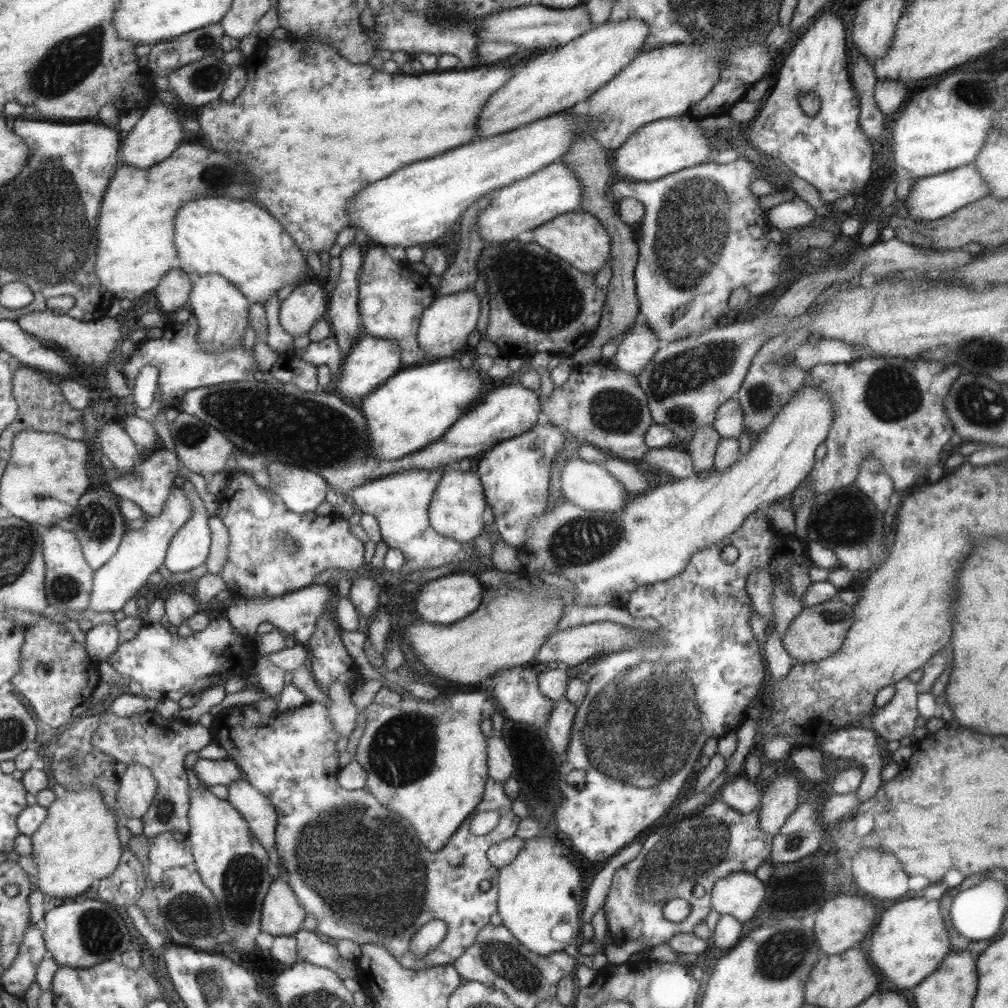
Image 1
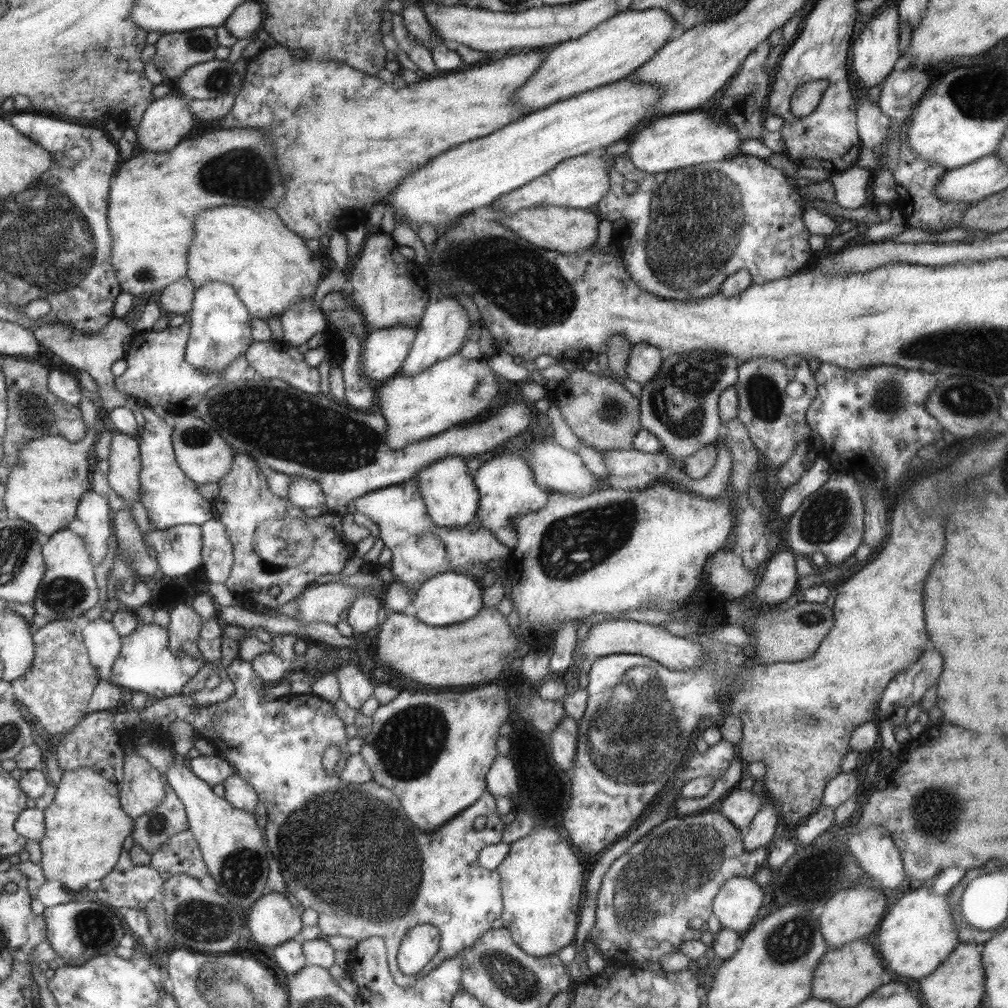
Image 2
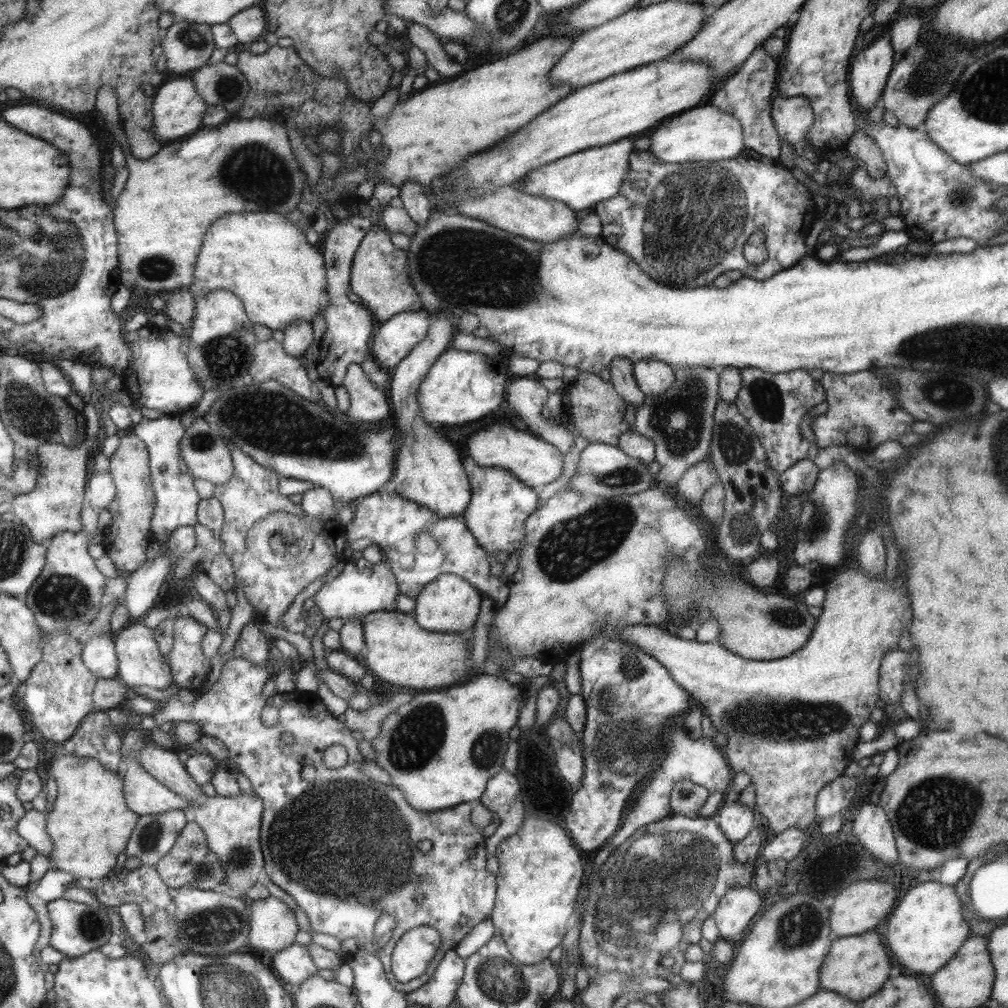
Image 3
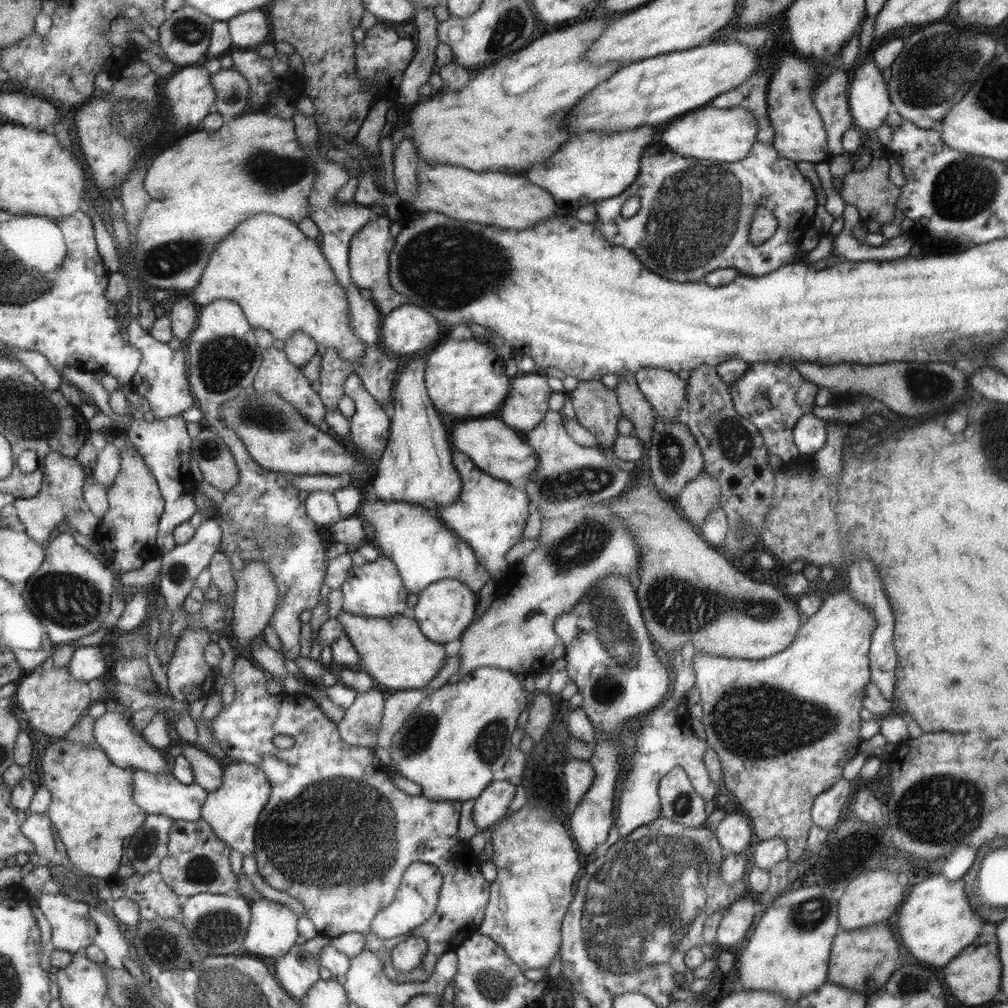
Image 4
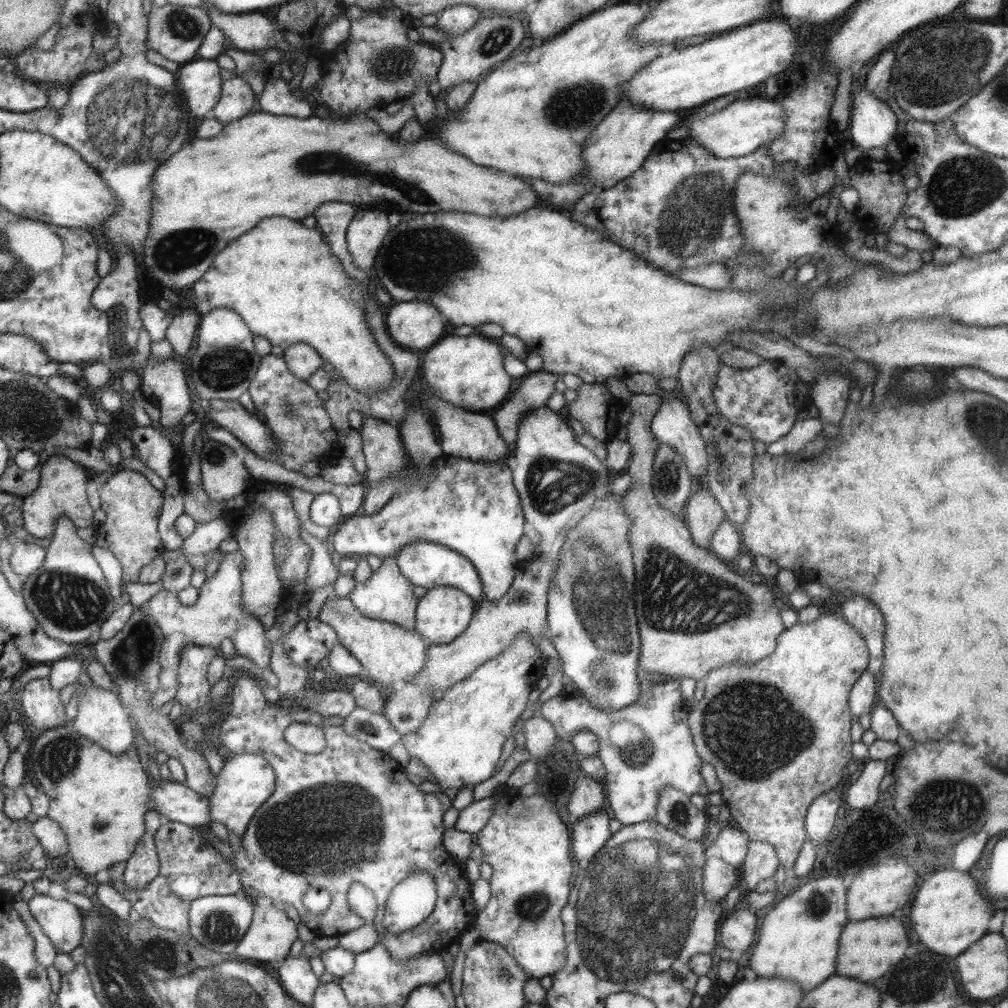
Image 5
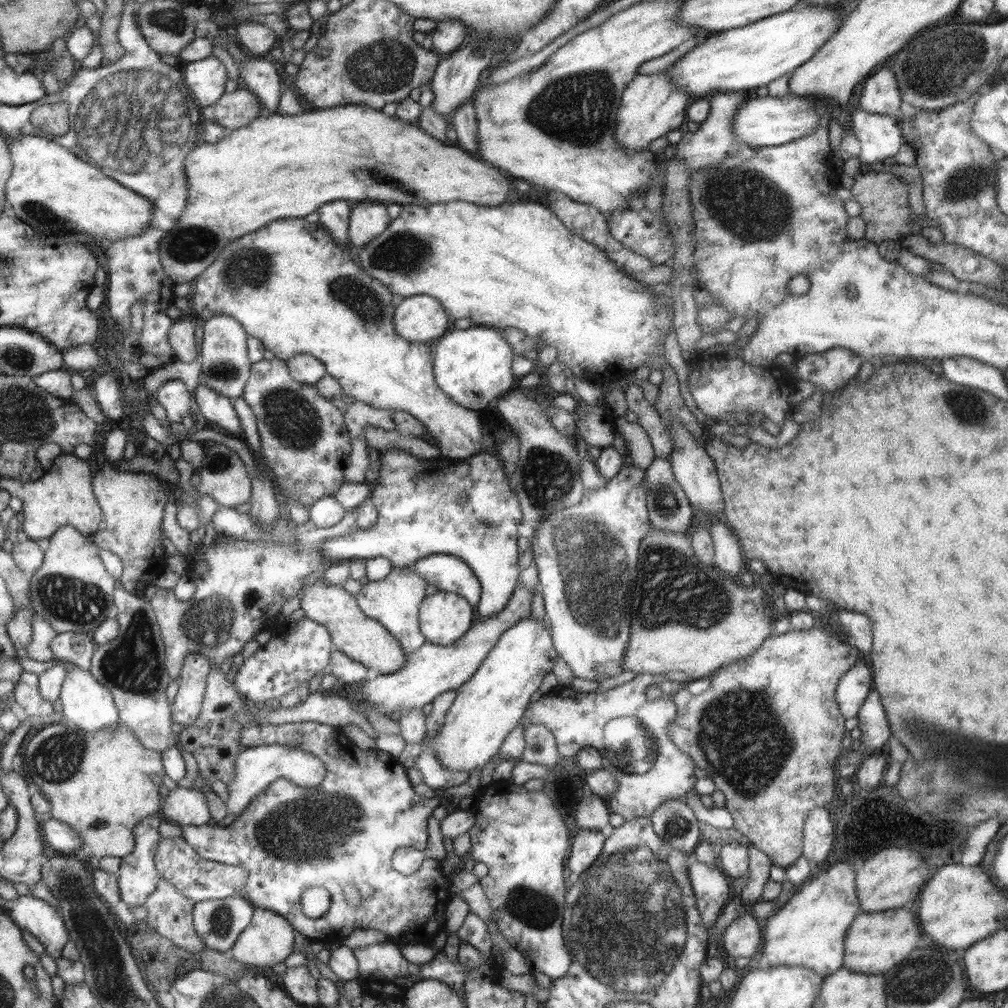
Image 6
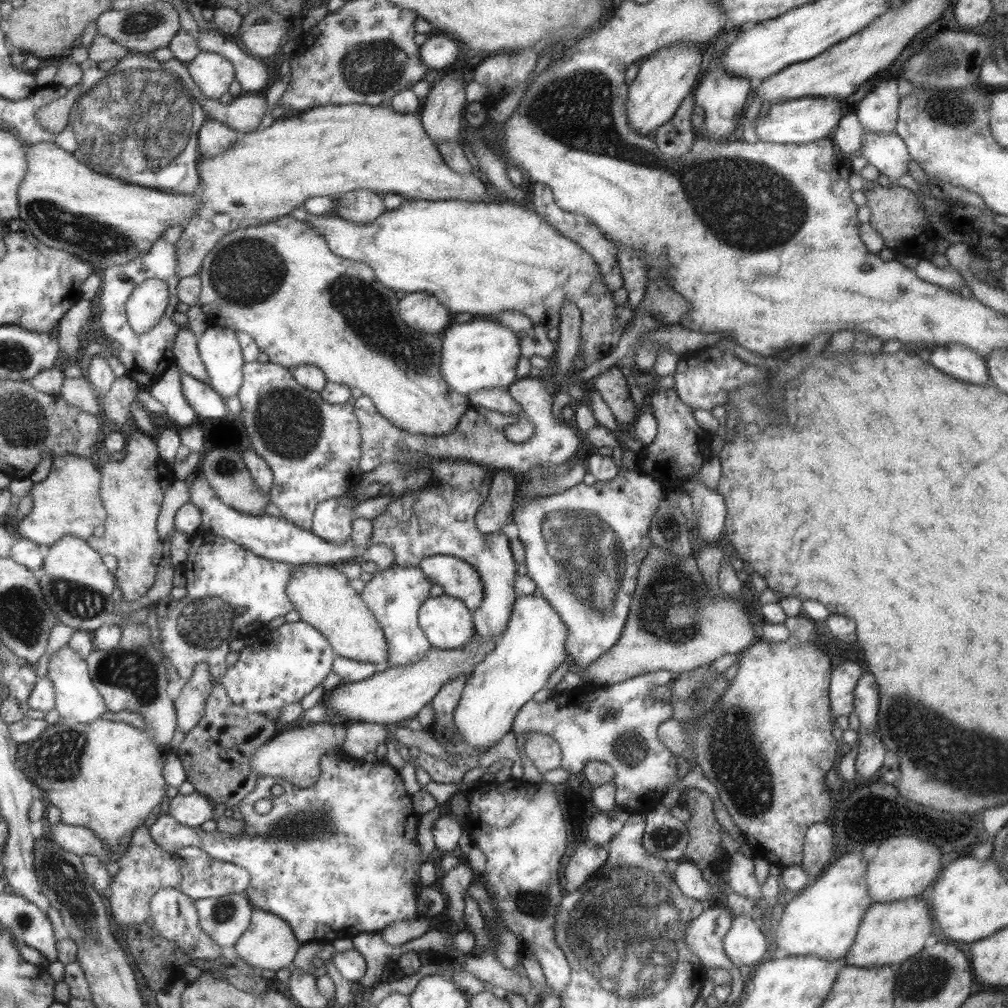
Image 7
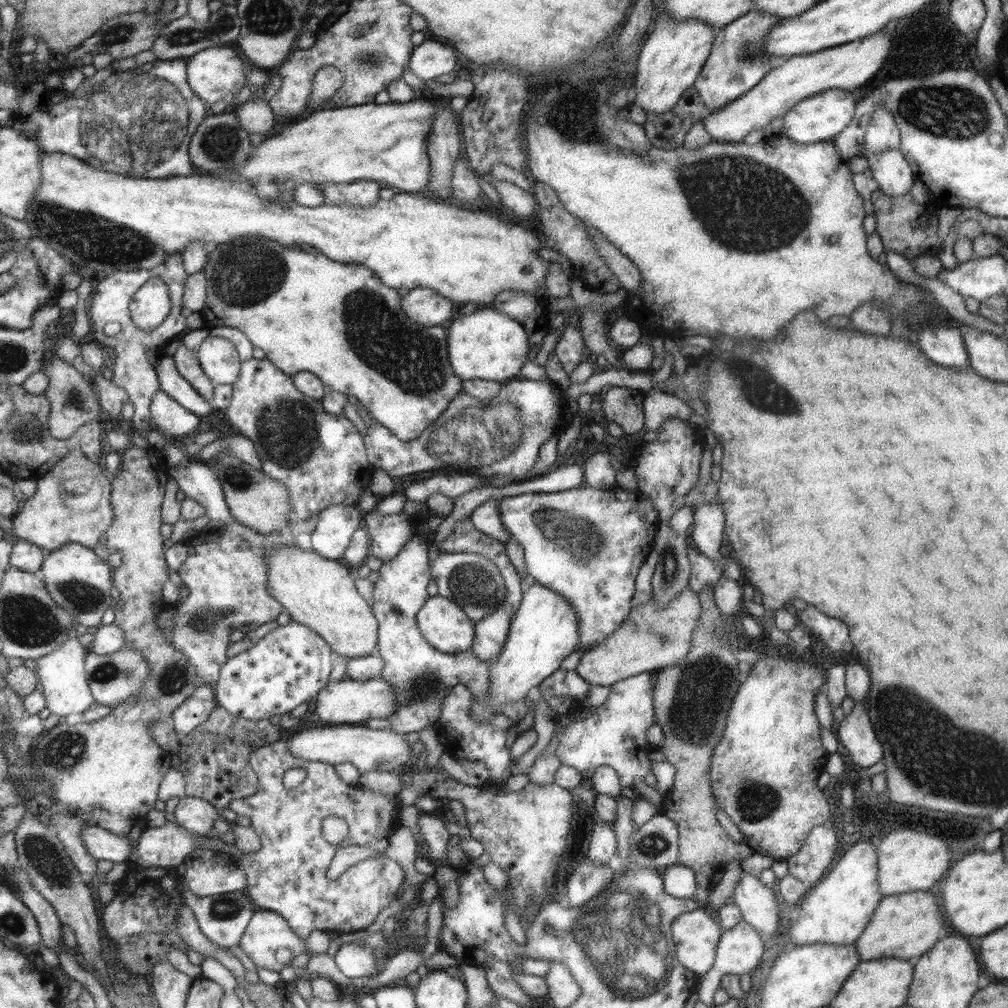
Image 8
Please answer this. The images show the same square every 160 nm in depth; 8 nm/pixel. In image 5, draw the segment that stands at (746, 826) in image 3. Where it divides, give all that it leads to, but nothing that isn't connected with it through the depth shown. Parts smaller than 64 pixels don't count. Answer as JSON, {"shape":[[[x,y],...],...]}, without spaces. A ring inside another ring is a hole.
{"shape":[[[732,823],[721,825],[715,838],[715,846],[719,848],[719,858],[733,868],[741,868],[750,840],[742,830]]]}

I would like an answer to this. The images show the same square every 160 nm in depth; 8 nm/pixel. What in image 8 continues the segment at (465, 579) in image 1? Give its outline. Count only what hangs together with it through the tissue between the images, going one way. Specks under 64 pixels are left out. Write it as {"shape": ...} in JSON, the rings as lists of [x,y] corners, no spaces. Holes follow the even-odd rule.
{"shape":[[[439,595],[429,597],[417,612],[416,622],[429,646],[443,654],[470,650],[474,624],[459,606]]]}

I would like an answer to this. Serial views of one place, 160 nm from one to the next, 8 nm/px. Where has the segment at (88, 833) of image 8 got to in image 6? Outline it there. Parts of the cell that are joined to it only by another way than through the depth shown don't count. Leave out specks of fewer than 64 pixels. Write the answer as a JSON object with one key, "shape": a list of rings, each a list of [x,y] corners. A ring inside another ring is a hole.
{"shape":[[[51,817],[42,822],[40,832],[45,838],[45,842],[54,851],[67,852],[67,854],[69,852],[78,854],[81,851],[82,838],[79,833],[60,820]]]}

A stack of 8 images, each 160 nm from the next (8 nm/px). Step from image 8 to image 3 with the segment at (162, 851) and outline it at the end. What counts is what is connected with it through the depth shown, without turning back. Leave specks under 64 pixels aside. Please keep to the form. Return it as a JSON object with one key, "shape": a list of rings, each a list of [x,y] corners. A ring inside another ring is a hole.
{"shape":[[[241,657],[227,658],[222,664],[219,678],[192,702],[181,703],[175,695],[163,701],[150,714],[156,725],[163,722],[196,722],[203,735],[220,740],[227,749],[227,758],[235,763],[235,770],[245,775],[252,790],[262,800],[263,808],[260,822],[259,842],[264,858],[263,877],[284,890],[296,902],[307,916],[311,930],[316,933],[330,934],[337,940],[355,938],[359,949],[365,953],[379,957],[385,972],[387,983],[399,992],[413,992],[429,981],[435,968],[443,959],[445,952],[454,950],[457,943],[469,933],[471,928],[481,920],[489,918],[494,905],[496,893],[496,878],[486,869],[485,837],[482,828],[473,827],[469,822],[470,803],[461,803],[451,808],[431,812],[415,810],[403,798],[402,792],[391,785],[377,784],[379,792],[361,790],[361,792],[335,792],[321,790],[321,794],[301,794],[311,792],[321,784],[331,786],[337,780],[355,780],[373,784],[373,781],[360,771],[363,756],[357,749],[357,741],[351,736],[350,730],[343,724],[342,718],[335,718],[327,711],[316,692],[305,692],[294,688],[289,692],[276,693],[265,698],[261,688],[268,679],[263,665],[253,664]],[[269,704],[277,708],[278,721],[274,725],[264,726],[259,721],[261,708]],[[287,733],[293,737],[291,745],[285,745],[279,740],[281,734]],[[332,744],[342,744],[348,755],[346,763],[341,768],[329,769],[323,764],[324,750]],[[306,766],[315,769],[313,784],[305,781],[301,770]],[[419,840],[429,840],[432,847],[425,854],[416,849]],[[381,914],[390,914],[396,922],[389,940],[381,947],[373,946],[371,932],[375,919]],[[419,926],[434,928],[440,936],[440,945],[432,960],[418,979],[407,983],[398,982],[390,971],[390,958],[393,947],[400,936]]]}

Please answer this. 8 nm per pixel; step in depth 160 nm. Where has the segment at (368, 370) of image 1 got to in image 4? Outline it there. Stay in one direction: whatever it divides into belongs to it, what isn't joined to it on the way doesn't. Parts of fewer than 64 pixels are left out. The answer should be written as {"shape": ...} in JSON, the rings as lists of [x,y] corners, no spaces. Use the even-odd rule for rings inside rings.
{"shape":[[[403,304],[381,318],[381,345],[387,352],[407,358],[428,351],[436,343],[439,330],[432,314],[419,306]]]}

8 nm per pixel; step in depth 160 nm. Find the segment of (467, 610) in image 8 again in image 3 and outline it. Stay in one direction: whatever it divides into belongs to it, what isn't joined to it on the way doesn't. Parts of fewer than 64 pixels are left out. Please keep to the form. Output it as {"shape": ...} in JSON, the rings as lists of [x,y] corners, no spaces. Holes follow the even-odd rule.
{"shape":[[[373,492],[356,500],[352,507],[354,516],[351,522],[346,524],[346,541],[367,538],[372,544],[379,546],[396,578],[401,594],[414,599],[428,582],[435,580],[440,574],[451,573],[466,580],[482,595],[491,597],[497,603],[497,608],[501,608],[507,600],[509,582],[503,582],[499,577],[489,575],[492,558],[485,555],[485,550],[477,545],[462,518],[439,516],[393,492],[389,494]],[[419,533],[428,533],[437,543],[437,549],[431,554],[421,554],[413,546]]]}

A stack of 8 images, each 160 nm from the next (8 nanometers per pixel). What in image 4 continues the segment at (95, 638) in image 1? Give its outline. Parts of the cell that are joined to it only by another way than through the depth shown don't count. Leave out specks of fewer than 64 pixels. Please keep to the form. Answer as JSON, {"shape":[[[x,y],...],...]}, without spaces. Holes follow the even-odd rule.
{"shape":[[[100,645],[77,647],[65,667],[69,676],[77,682],[87,682],[100,678],[107,670],[103,655],[101,655]]]}

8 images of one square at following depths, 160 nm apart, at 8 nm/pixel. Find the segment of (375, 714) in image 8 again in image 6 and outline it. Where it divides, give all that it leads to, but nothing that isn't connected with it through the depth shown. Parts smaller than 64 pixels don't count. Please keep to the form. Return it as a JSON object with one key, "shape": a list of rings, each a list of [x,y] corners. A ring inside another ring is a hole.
{"shape":[[[518,581],[511,598],[501,610],[501,613],[485,619],[477,619],[471,624],[461,638],[447,646],[436,645],[429,641],[406,656],[402,668],[387,674],[372,674],[365,679],[360,688],[361,703],[375,706],[381,712],[394,717],[400,710],[406,708],[421,708],[424,704],[446,690],[459,688],[478,669],[484,656],[496,643],[498,636],[521,618],[530,614],[531,593]]]}

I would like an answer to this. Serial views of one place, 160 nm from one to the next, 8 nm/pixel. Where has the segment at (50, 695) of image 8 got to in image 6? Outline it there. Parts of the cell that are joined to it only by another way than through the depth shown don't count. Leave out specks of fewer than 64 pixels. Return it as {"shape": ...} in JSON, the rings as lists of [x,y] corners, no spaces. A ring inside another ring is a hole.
{"shape":[[[77,665],[66,669],[58,698],[64,721],[72,726],[86,731],[96,731],[103,727],[114,729],[118,724],[118,712],[111,693],[105,690],[88,670],[83,670]]]}

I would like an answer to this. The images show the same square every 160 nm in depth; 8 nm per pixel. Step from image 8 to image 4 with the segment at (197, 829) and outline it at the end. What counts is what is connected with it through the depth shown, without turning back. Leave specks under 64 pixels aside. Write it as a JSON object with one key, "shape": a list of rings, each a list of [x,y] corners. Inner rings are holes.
{"shape":[[[141,769],[133,771],[132,781],[134,803],[146,814],[163,815],[175,821],[193,822],[199,820],[200,815],[205,812],[209,793],[195,782],[181,784],[176,778],[173,778],[173,775],[157,774]]]}

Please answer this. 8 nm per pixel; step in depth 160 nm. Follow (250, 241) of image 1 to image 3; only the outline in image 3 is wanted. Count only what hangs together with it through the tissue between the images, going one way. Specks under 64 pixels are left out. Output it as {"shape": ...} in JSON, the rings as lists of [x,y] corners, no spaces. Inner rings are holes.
{"shape":[[[275,211],[239,212],[225,214],[205,233],[193,268],[193,282],[188,290],[195,297],[203,297],[214,290],[232,292],[244,306],[245,314],[254,324],[273,330],[283,330],[289,322],[304,320],[311,323],[315,314],[322,314],[329,305],[326,291],[326,268],[322,254],[307,243],[305,232],[297,228],[286,215]]]}

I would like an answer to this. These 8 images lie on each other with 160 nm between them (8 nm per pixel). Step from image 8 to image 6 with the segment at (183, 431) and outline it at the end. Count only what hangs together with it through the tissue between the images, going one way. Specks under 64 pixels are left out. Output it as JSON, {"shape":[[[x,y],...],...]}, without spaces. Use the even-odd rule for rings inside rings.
{"shape":[[[178,378],[167,379],[162,385],[157,385],[156,393],[152,397],[165,409],[167,420],[181,422],[190,416],[189,404],[191,394]]]}

